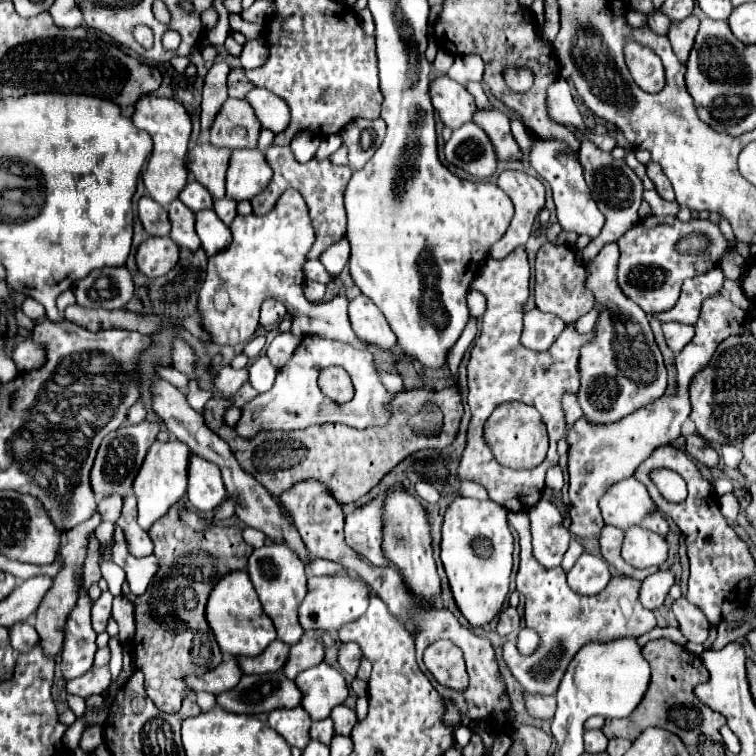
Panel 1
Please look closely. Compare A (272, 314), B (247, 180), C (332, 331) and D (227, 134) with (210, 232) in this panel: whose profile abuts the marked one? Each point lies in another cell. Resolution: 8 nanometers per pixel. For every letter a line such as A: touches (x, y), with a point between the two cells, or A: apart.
A: apart
B: apart
C: touches (227, 246)
D: apart

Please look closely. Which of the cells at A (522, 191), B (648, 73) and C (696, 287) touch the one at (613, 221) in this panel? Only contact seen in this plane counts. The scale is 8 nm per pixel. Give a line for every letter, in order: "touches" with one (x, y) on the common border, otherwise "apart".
A: apart
B: apart
C: apart

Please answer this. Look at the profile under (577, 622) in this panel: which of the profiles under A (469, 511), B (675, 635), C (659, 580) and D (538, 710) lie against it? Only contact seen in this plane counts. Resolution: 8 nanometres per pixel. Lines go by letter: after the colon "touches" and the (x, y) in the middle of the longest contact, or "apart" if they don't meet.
A: touches (507, 521)
B: touches (646, 632)
C: touches (641, 602)
D: touches (540, 693)

